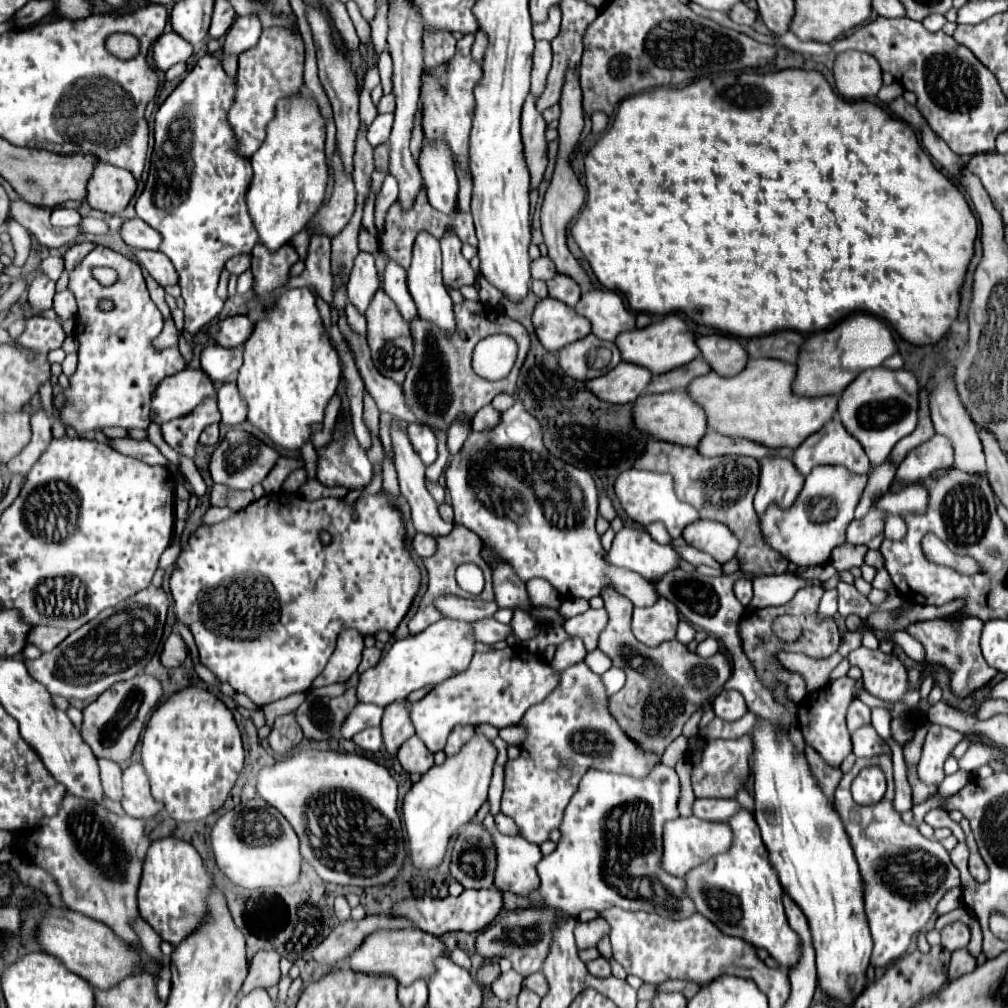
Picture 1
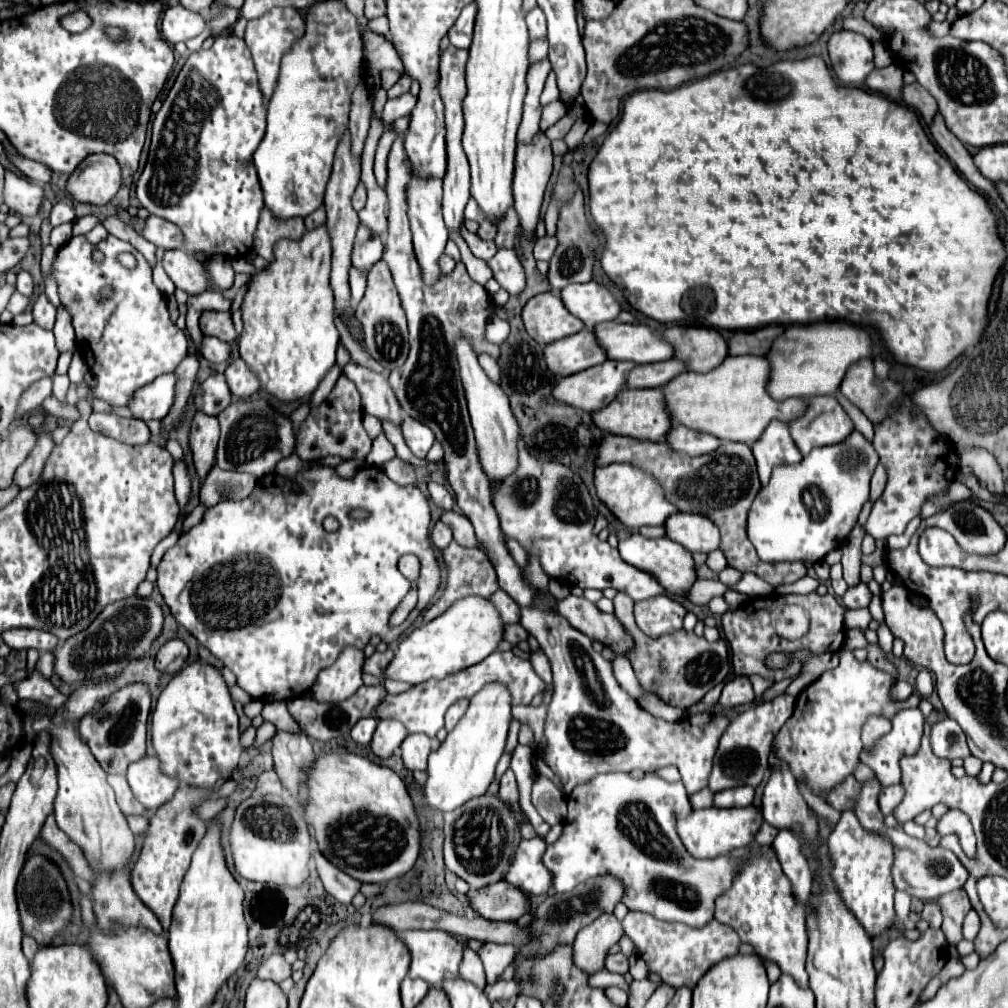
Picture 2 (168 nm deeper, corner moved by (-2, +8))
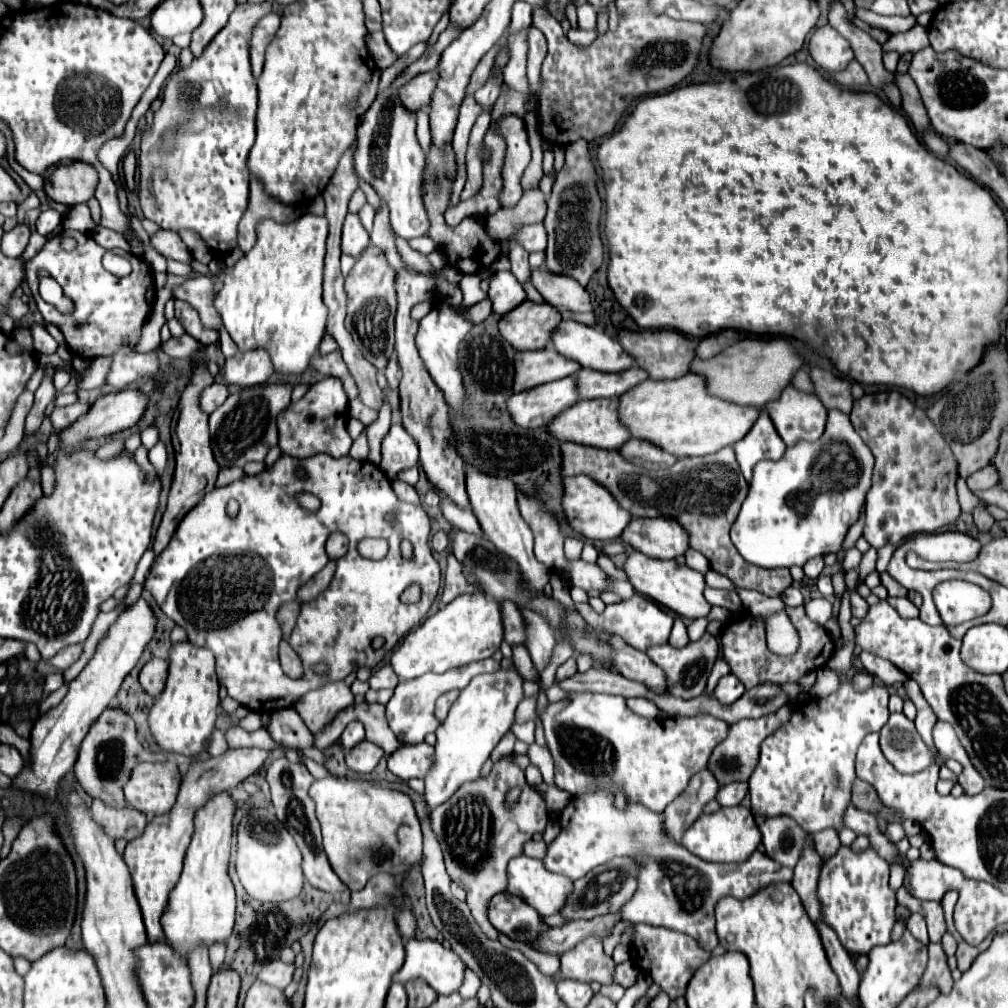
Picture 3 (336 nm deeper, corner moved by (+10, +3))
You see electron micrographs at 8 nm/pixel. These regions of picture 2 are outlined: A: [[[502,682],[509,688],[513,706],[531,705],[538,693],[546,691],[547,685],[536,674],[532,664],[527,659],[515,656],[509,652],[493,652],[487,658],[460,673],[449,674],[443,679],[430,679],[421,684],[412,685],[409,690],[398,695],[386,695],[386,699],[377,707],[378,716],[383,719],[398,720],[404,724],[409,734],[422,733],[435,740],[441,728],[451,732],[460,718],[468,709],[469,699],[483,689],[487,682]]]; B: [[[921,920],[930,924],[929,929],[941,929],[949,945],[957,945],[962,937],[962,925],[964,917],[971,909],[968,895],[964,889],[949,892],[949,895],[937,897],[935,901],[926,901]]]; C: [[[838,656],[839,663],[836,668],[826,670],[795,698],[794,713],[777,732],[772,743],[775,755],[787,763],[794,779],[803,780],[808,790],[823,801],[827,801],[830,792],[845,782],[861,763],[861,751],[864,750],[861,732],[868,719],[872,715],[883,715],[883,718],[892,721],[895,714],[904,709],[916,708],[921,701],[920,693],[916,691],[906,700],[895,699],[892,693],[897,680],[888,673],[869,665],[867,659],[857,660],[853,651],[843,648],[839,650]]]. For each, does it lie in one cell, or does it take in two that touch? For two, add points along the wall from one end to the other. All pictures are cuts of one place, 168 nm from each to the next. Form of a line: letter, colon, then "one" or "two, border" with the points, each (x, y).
A: two, border (469, 698), (461, 697), (447, 708), (444, 714), (445, 727)
B: two, border (935, 900), (942, 916), (941, 928)
C: one

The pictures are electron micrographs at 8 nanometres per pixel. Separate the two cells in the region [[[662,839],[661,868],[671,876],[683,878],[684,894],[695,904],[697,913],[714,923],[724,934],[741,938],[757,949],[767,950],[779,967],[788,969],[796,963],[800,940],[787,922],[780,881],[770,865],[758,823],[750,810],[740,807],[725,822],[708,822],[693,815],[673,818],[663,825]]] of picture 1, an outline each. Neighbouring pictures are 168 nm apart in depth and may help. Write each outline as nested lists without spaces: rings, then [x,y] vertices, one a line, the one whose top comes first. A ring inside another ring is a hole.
[[[740,807],[735,814],[725,820],[732,830],[732,844],[729,850],[713,856],[707,862],[695,866],[683,876],[685,883],[684,894],[690,897],[695,904],[695,910],[714,923],[724,934],[741,938],[757,949],[765,949],[769,955],[778,962],[779,967],[790,968],[799,958],[800,940],[787,922],[783,903],[783,891],[775,873],[770,865],[766,846],[762,841],[758,823],[750,810]]]
[[[691,815],[666,821],[663,825],[662,839],[661,868],[671,876],[683,878],[695,866],[729,850],[733,835],[730,826],[725,822],[708,822]]]

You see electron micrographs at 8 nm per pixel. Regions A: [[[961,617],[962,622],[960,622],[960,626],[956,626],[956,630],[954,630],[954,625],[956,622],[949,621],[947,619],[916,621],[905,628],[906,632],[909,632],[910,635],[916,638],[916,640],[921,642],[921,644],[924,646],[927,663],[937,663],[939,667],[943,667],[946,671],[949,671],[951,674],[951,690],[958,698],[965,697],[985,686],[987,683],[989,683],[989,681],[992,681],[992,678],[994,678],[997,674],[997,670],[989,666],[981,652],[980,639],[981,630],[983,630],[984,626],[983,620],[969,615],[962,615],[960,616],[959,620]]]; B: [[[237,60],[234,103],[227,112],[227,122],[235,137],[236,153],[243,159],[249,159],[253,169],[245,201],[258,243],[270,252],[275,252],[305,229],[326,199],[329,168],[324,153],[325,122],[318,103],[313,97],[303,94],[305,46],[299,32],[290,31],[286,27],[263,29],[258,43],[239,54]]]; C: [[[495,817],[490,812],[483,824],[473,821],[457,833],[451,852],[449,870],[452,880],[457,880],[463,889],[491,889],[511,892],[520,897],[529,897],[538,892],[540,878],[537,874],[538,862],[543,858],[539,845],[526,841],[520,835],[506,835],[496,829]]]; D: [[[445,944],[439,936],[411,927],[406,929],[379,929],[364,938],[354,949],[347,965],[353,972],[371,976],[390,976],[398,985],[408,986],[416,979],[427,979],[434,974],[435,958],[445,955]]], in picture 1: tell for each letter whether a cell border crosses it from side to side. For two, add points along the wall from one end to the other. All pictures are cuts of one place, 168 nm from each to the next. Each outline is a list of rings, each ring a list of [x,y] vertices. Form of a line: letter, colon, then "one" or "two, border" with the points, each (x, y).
A: one
B: two, border (302, 93), (282, 98), (277, 103), (275, 115), (265, 128), (263, 142), (249, 159)
C: two, border (484, 824), (492, 839), (495, 857), (493, 887)
D: one

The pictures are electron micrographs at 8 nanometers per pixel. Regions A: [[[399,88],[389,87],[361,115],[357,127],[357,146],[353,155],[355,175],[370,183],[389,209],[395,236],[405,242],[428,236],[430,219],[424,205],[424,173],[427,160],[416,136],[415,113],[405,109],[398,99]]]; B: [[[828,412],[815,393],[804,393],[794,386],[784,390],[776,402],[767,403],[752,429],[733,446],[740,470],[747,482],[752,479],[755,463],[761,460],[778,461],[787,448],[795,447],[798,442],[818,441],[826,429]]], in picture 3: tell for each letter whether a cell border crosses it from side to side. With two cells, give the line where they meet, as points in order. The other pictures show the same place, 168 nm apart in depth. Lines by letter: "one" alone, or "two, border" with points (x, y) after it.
A: one
B: two, border (764, 408), (773, 422), (775, 431), (787, 447)

